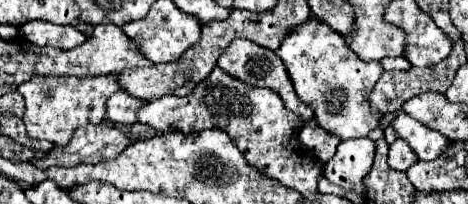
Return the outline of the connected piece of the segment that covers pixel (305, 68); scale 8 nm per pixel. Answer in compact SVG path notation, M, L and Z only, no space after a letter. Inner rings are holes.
M311 16L283 38L275 54L283 60L297 96L313 108L315 120L327 132L347 140L363 138L379 126L381 116L371 112L369 94L383 74L383 68L379 62L359 60L359 56L355 56L355 52L345 46L343 36L337 34L331 26Z

